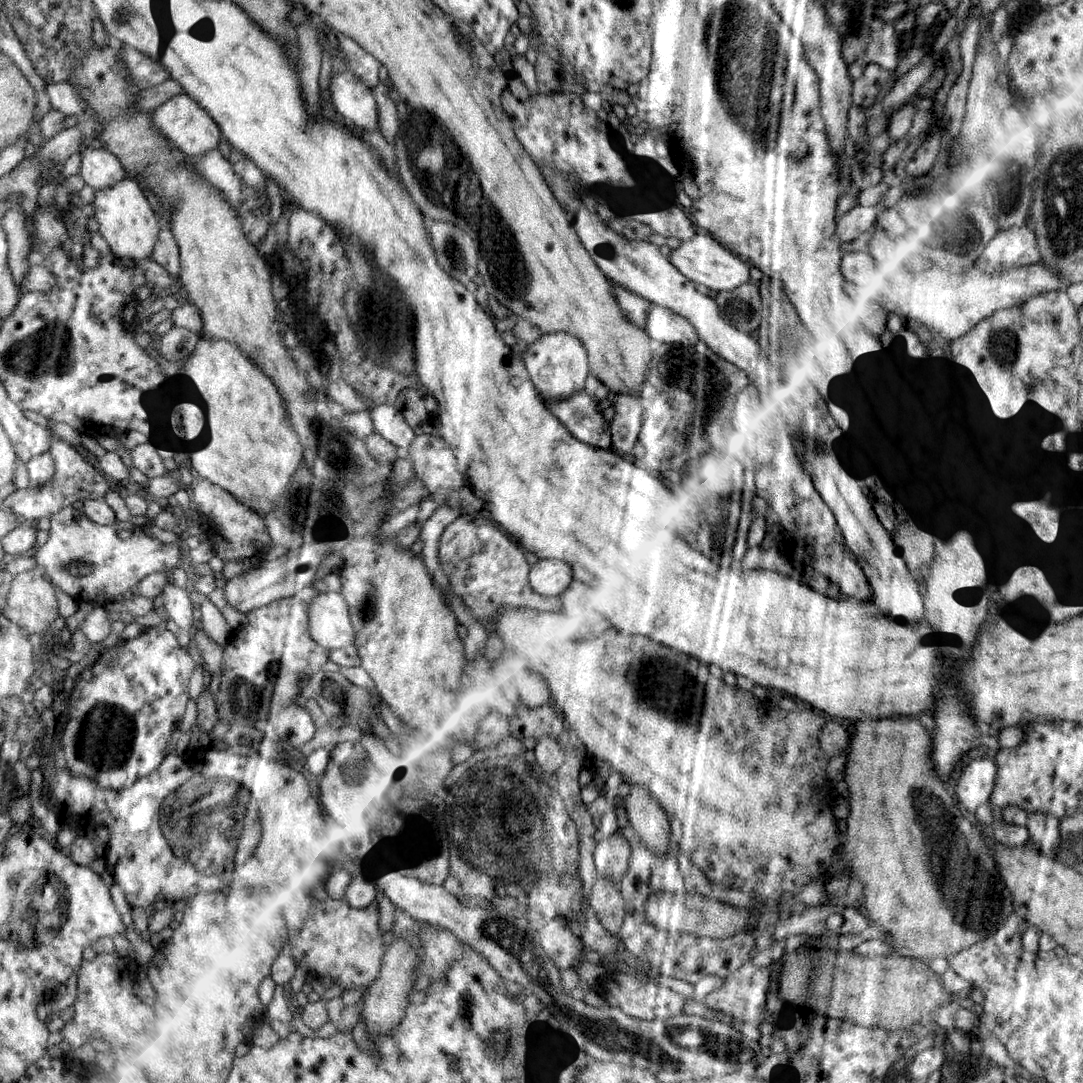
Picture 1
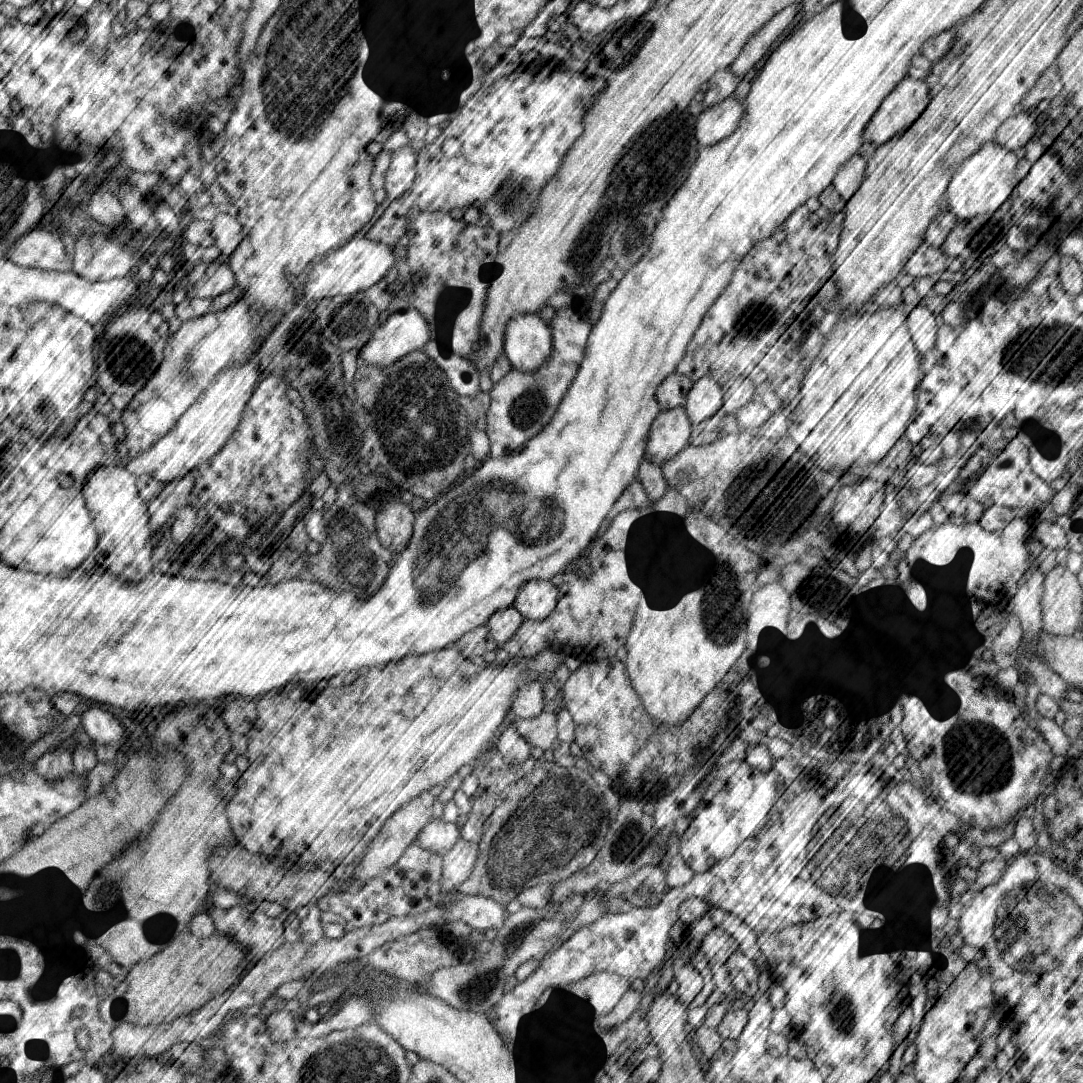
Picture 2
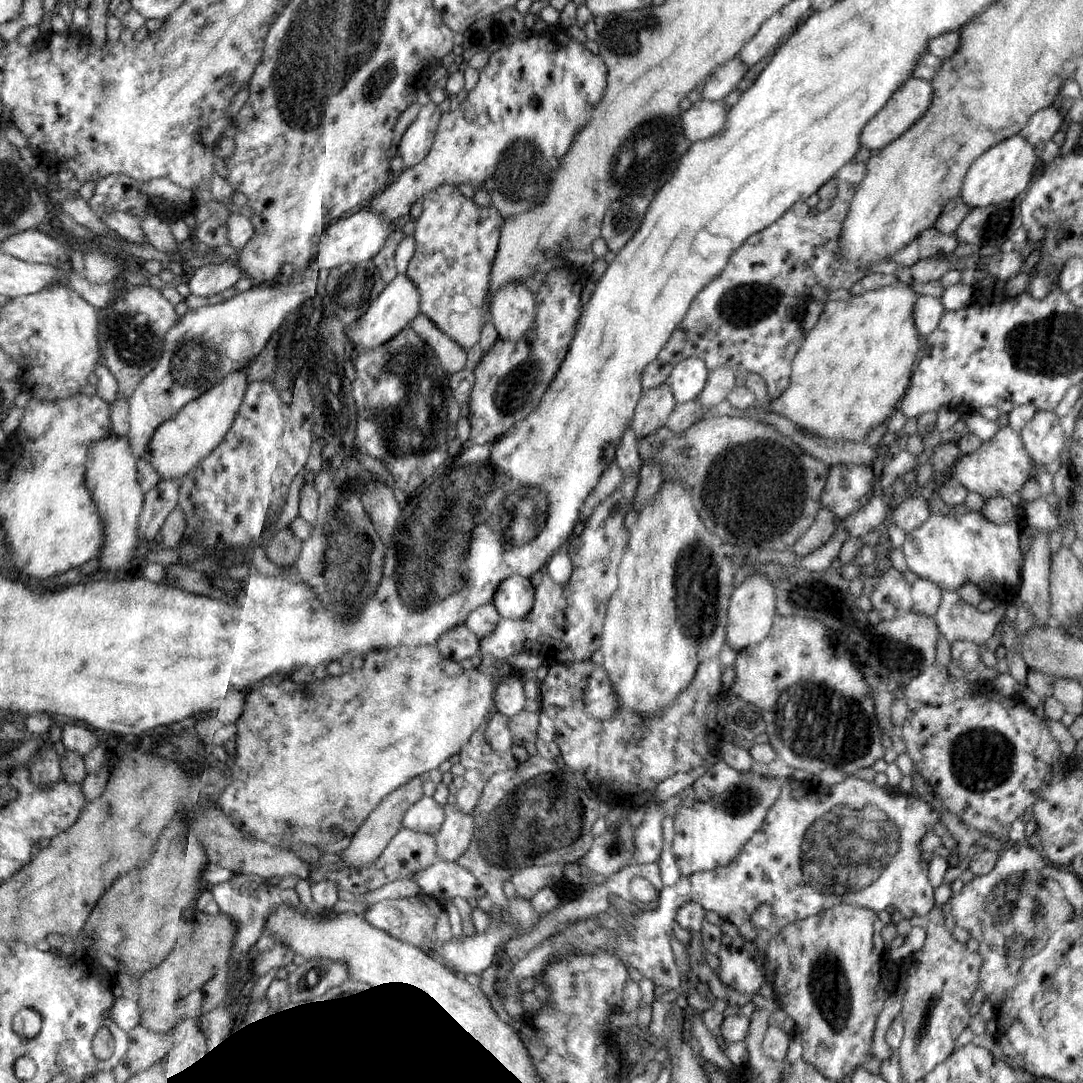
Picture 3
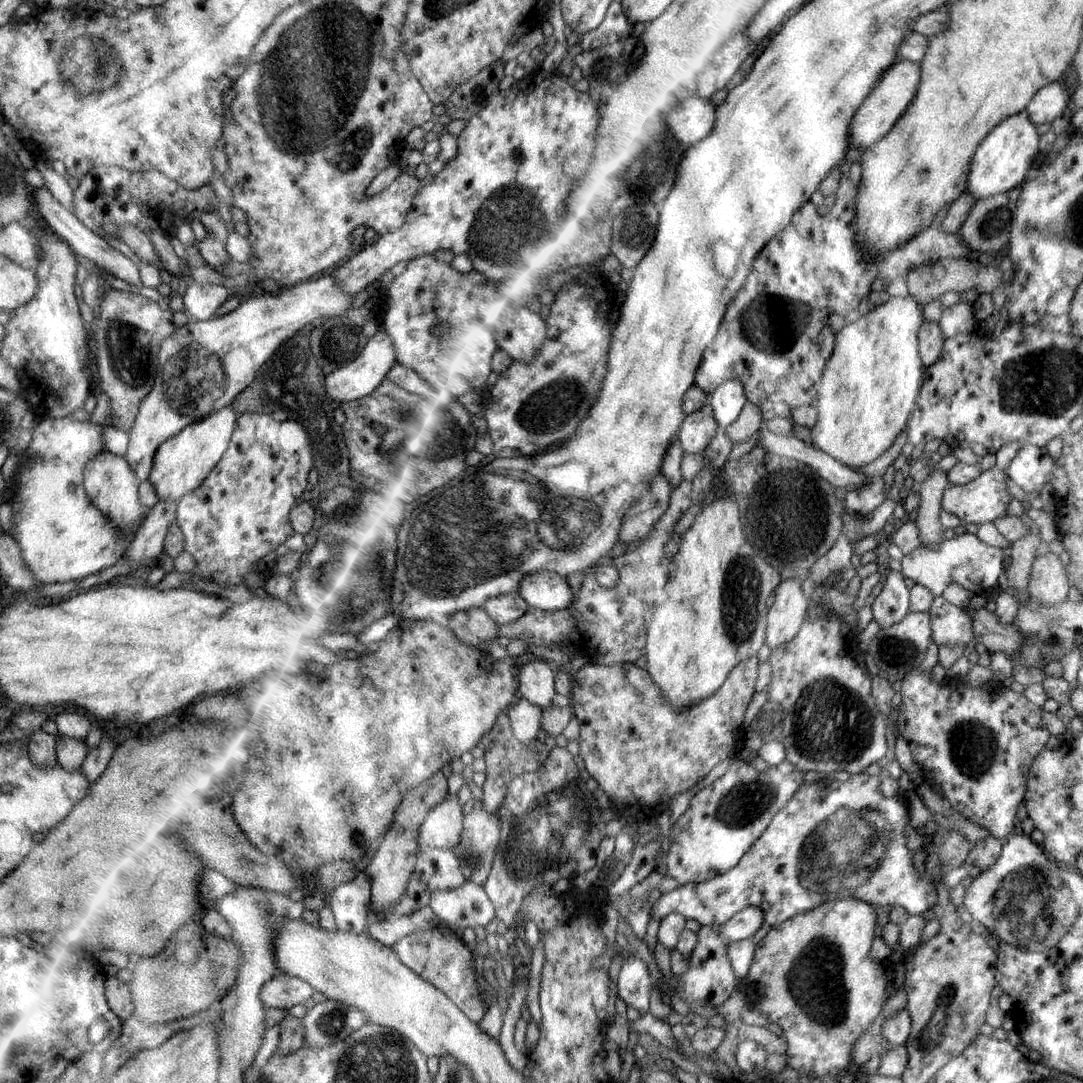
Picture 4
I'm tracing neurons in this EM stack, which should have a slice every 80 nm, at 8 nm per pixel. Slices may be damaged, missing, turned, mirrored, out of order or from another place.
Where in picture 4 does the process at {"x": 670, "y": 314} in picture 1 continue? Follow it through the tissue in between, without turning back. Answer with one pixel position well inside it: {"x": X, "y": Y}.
{"x": 369, "y": 371}

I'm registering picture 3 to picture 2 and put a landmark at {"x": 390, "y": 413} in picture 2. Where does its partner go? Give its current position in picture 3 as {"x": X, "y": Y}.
{"x": 381, "y": 392}

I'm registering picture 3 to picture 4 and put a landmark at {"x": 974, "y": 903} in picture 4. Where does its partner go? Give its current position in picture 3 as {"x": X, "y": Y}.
{"x": 966, "y": 907}

